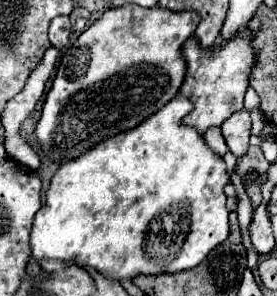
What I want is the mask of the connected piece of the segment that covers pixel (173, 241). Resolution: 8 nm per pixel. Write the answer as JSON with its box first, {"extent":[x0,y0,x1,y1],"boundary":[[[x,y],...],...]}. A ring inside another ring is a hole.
{"extent":[27,94,229,280],"boundary":[[[177,94],[169,104],[165,104],[159,112],[155,112],[155,116],[143,120],[143,124],[139,124],[139,128],[135,128],[131,132],[123,132],[119,136],[111,136],[111,138],[99,142],[97,148],[91,148],[91,152],[85,152],[79,158],[63,162],[59,166],[59,170],[55,172],[55,176],[51,178],[45,206],[35,214],[35,220],[33,220],[33,230],[31,230],[33,252],[31,252],[31,258],[27,264],[27,274],[33,274],[33,276],[43,274],[43,270],[37,264],[43,258],[59,258],[65,262],[71,260],[79,266],[91,266],[91,268],[99,270],[103,276],[115,278],[115,280],[121,280],[121,278],[133,280],[135,276],[141,276],[141,274],[165,274],[165,272],[175,274],[175,272],[181,272],[187,268],[195,268],[195,264],[201,264],[207,258],[207,254],[227,238],[227,206],[225,206],[227,196],[225,196],[223,188],[229,182],[229,178],[227,178],[227,166],[225,166],[223,158],[207,146],[207,142],[195,128],[183,124],[183,118],[191,110],[193,110],[191,100]]]}

